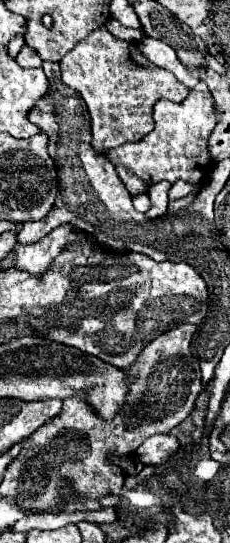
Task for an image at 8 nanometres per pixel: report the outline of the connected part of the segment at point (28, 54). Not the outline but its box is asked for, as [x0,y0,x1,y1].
[17,45,43,67]

